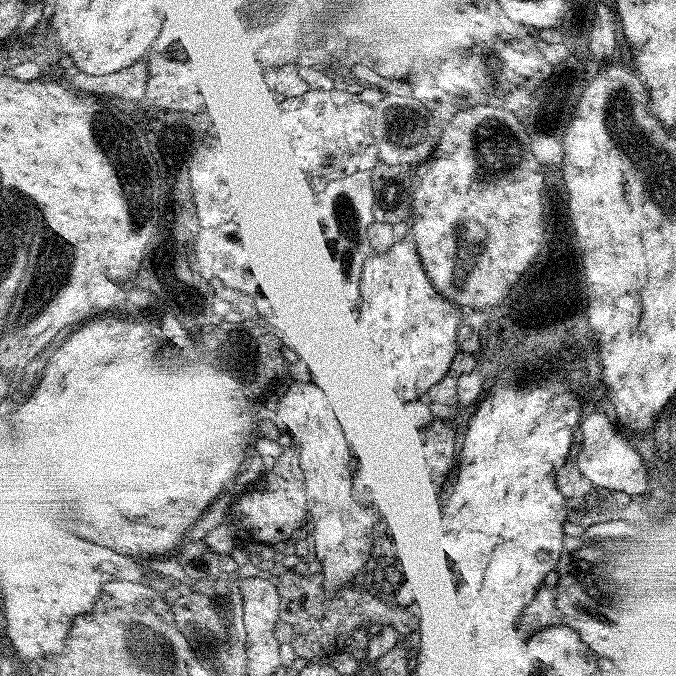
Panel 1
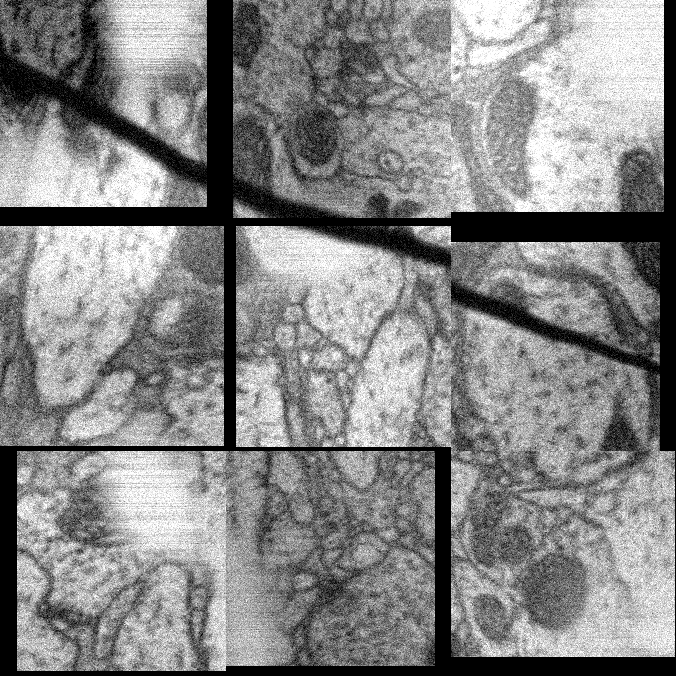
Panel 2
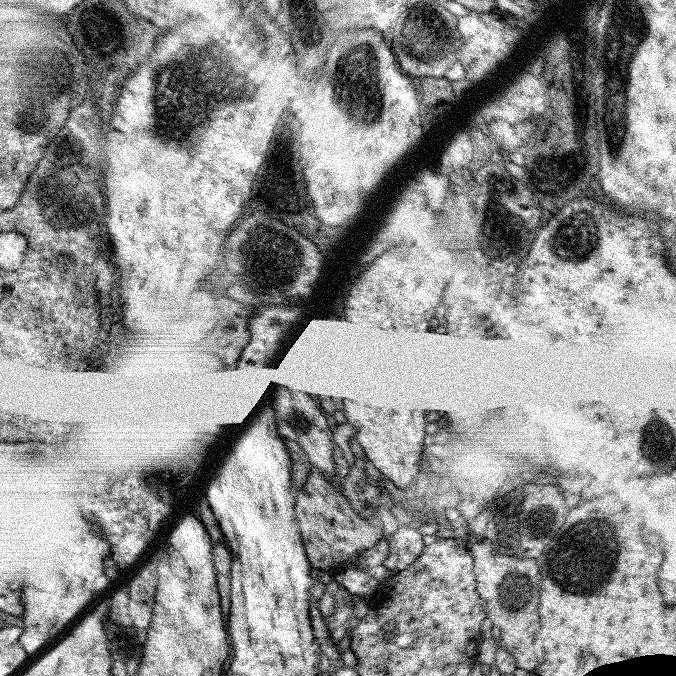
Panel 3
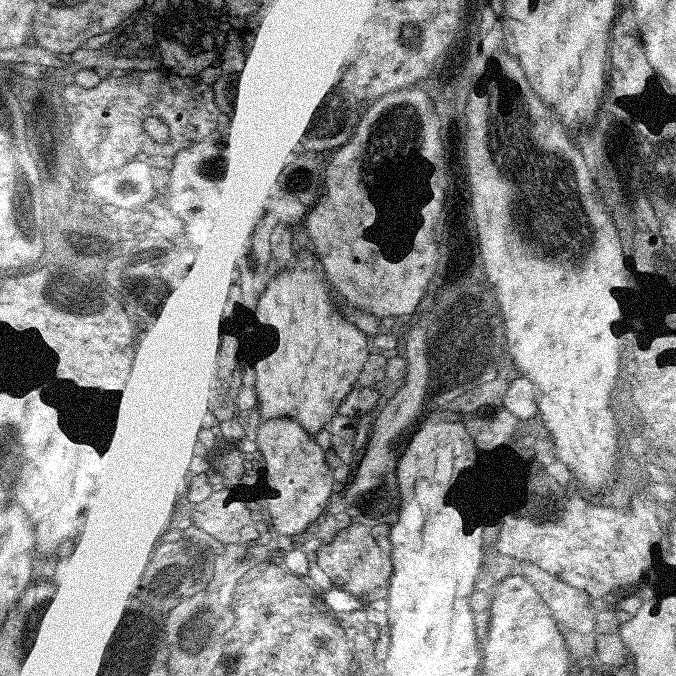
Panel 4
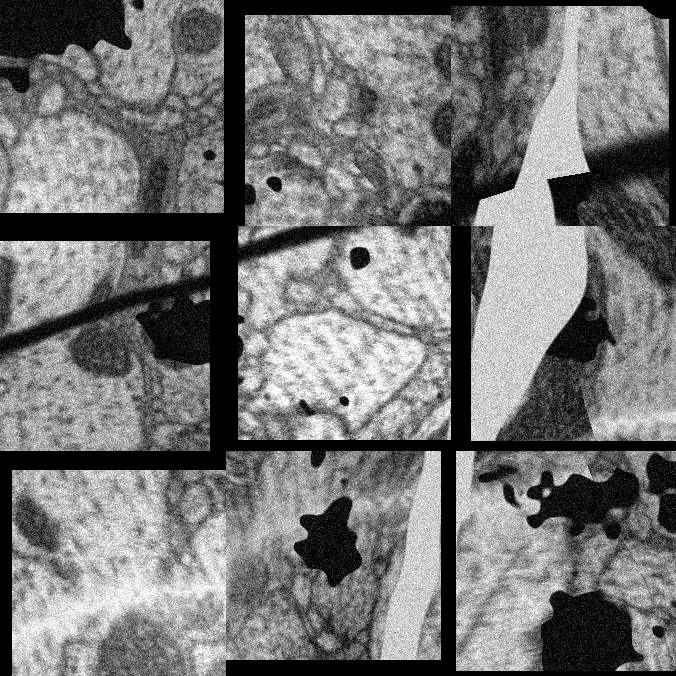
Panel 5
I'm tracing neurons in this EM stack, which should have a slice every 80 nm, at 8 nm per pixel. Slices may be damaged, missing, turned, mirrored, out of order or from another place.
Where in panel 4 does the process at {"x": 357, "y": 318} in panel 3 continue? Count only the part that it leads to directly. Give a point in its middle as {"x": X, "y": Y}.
{"x": 299, "y": 483}

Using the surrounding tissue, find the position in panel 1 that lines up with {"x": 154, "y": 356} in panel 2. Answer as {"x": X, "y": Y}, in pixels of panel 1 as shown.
{"x": 574, "y": 407}

